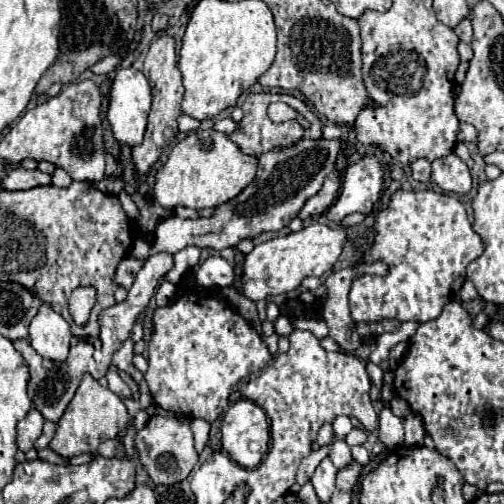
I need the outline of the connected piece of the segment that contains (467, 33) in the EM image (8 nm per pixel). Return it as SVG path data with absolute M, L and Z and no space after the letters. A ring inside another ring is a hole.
M463 20L457 28L455 28L455 34L459 36L461 42L465 44L471 44L471 36L473 36L473 28L471 28L471 20Z

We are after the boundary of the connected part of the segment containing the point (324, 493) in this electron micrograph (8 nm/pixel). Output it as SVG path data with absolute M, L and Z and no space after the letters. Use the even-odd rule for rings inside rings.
M323 458L321 464L317 466L315 474L311 476L311 482L315 486L319 500L327 502L331 498L331 494L335 492L335 476L337 476L337 468L331 464L329 458Z

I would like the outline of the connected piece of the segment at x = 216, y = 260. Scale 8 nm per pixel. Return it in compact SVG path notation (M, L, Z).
M209 256L197 270L197 282L203 288L227 288L233 286L233 268L221 256Z

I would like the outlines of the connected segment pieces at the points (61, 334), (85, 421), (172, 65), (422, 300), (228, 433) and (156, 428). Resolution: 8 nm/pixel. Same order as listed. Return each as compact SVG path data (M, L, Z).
M41 304L37 316L29 324L29 342L39 356L63 362L69 356L71 328L57 312Z
M89 374L83 376L73 400L69 402L65 414L61 416L59 424L57 424L57 432L53 436L53 440L49 442L49 448L55 450L59 456L63 458L73 458L79 454L93 454L97 452L99 444L115 438L119 434L119 430L123 430L129 422L129 414L125 404L121 402L119 396L115 396L109 388L103 388L95 378L91 378Z
M161 34L149 48L145 58L143 74L147 76L153 92L153 106L149 112L149 124L145 132L145 140L141 146L133 148L133 162L137 174L147 174L149 168L157 162L161 150L175 140L177 134L177 116L181 114L181 98L183 98L183 84L181 84L181 72L177 66L177 52L175 52L175 38L169 34Z
M397 190L391 194L387 208L375 214L373 224L373 244L365 252L361 264L385 262L389 272L385 276L371 276L363 274L353 280L351 294L349 294L349 308L355 322L383 322L383 320L413 320L413 322L427 322L441 314L443 306L459 292L465 282L465 268L471 260L483 254L483 240L473 230L469 216L463 204L449 196L439 194L433 190Z
M239 399L223 415L221 444L225 454L239 466L251 470L259 466L269 450L269 424L257 404Z
M151 416L143 430L135 436L135 446L139 452L139 460L151 480L155 484L179 484L183 482L193 466L197 464L197 450L193 446L193 432L189 418L175 418L175 416Z

